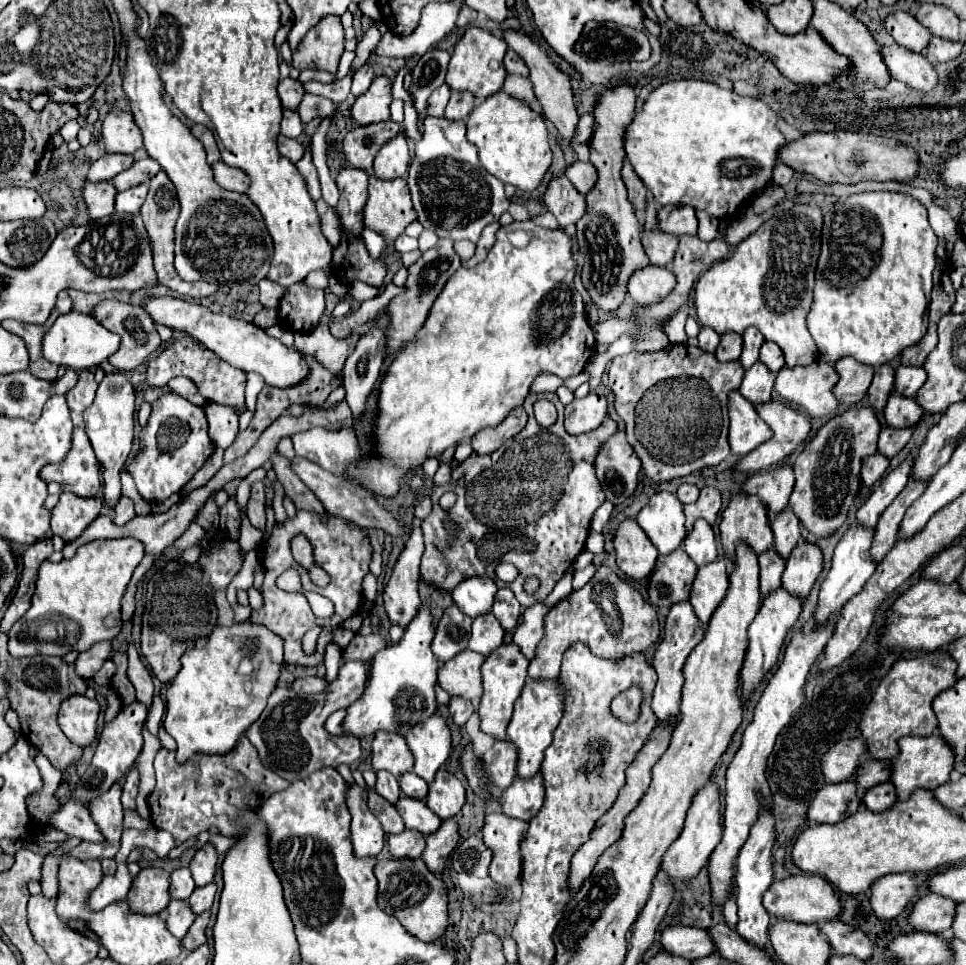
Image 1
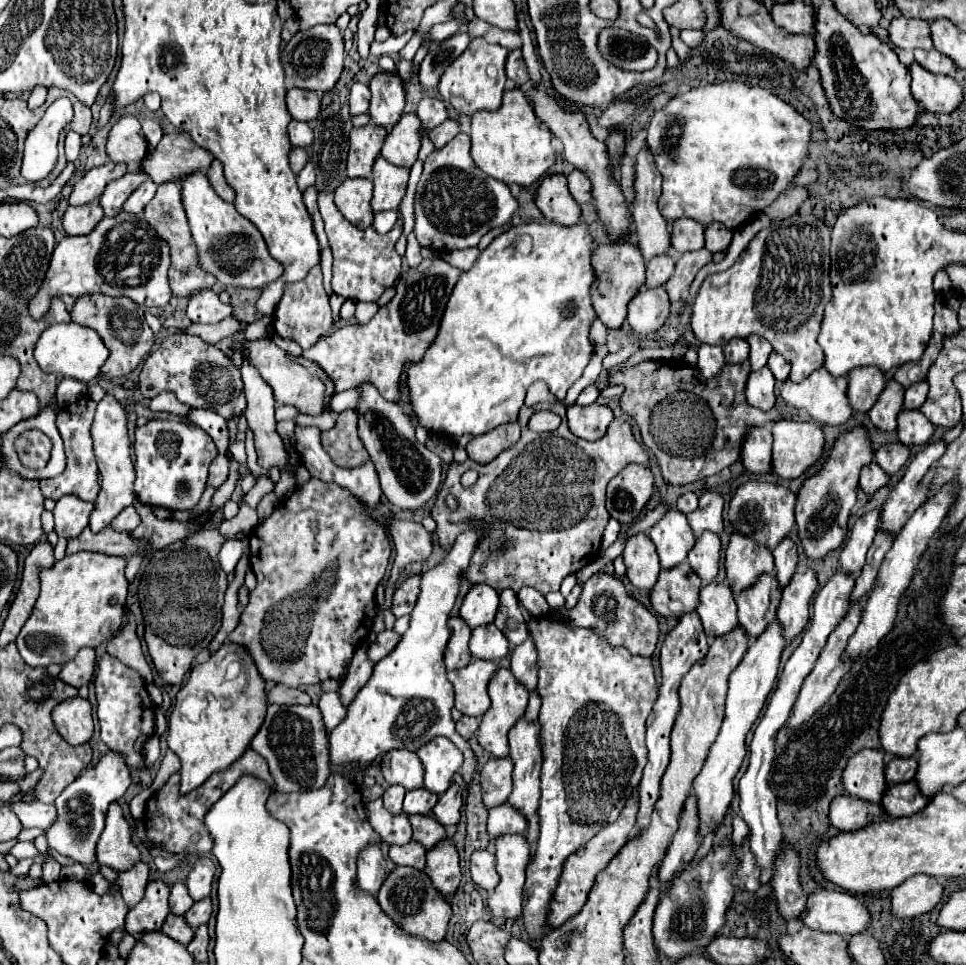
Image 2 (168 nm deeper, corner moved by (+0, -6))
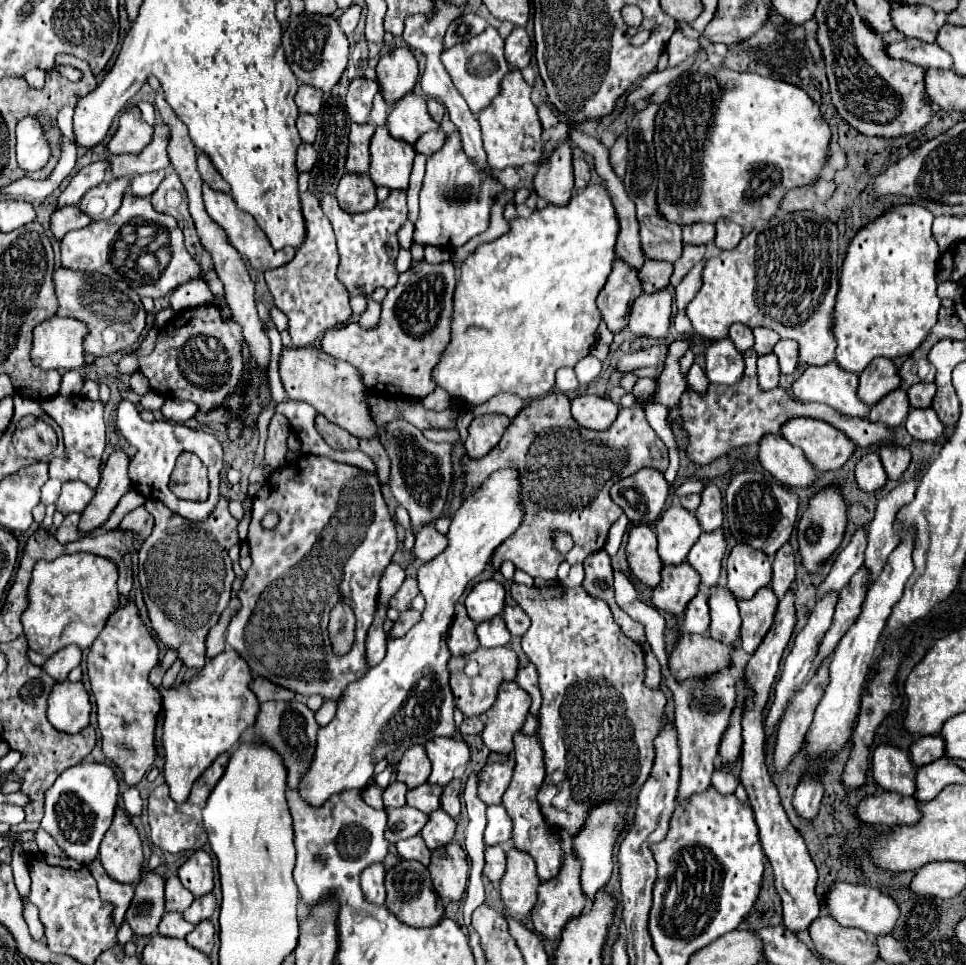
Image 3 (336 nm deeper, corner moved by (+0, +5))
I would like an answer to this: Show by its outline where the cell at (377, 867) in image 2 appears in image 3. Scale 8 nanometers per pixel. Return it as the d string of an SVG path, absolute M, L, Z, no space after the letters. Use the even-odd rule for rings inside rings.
M372 864L372 866L368 866L366 872L362 872L362 876L360 876L364 900L368 900L370 904L384 906L384 902L386 902L384 874L386 874L386 870L384 870L382 864Z

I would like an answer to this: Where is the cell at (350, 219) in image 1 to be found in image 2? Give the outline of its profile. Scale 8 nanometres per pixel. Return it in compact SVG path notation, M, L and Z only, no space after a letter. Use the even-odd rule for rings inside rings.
M346 179L338 185L336 193L336 207L340 213L356 227L370 227L372 225L372 209L370 209L370 197L372 197L372 183L370 179Z

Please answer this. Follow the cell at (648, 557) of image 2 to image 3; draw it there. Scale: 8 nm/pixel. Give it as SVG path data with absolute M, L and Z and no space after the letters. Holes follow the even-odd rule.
M638 524L628 532L626 556L632 574L640 582L644 582L650 588L654 588L660 582L662 560L656 552L656 534L650 526Z

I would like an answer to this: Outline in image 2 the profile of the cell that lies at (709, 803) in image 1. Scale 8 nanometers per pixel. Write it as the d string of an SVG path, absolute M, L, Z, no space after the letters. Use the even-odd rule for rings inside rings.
M774 619L774 623L770 623L770 627L766 627L766 631L762 635L758 635L758 639L754 639L754 643L750 643L744 659L740 661L740 665L728 679L724 723L720 727L720 733L718 733L714 745L710 747L710 753L706 757L706 763L700 771L700 775L694 779L694 795L698 799L698 817L700 817L698 833L702 839L706 835L718 831L718 827L726 815L726 809L732 801L732 795L734 795L732 779L738 773L742 759L746 755L746 745L744 745L746 733L758 719L758 715L772 691L784 647L786 647L786 641L782 639L782 625L778 623L778 619Z

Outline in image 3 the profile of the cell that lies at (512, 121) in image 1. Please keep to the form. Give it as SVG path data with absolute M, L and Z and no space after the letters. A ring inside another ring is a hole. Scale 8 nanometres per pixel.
M520 70L508 72L500 82L500 94L492 100L488 108L478 114L482 126L484 150L488 154L488 166L492 170L504 170L506 166L524 166L530 162L540 162L542 158L542 124L538 120L538 110L530 100L530 84L522 78Z

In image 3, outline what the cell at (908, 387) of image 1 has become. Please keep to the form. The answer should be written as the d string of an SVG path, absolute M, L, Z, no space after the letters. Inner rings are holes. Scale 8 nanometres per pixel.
M914 384L908 388L908 398L912 408L930 408L936 394L936 384Z

